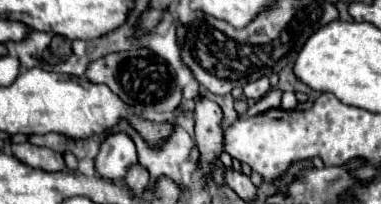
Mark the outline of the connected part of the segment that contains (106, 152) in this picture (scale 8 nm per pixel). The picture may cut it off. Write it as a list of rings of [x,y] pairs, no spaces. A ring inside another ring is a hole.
[[[119,133],[119,135],[109,135],[99,149],[99,155],[95,157],[95,171],[99,177],[117,181],[127,175],[127,171],[137,163],[137,153],[135,153],[135,143]]]

